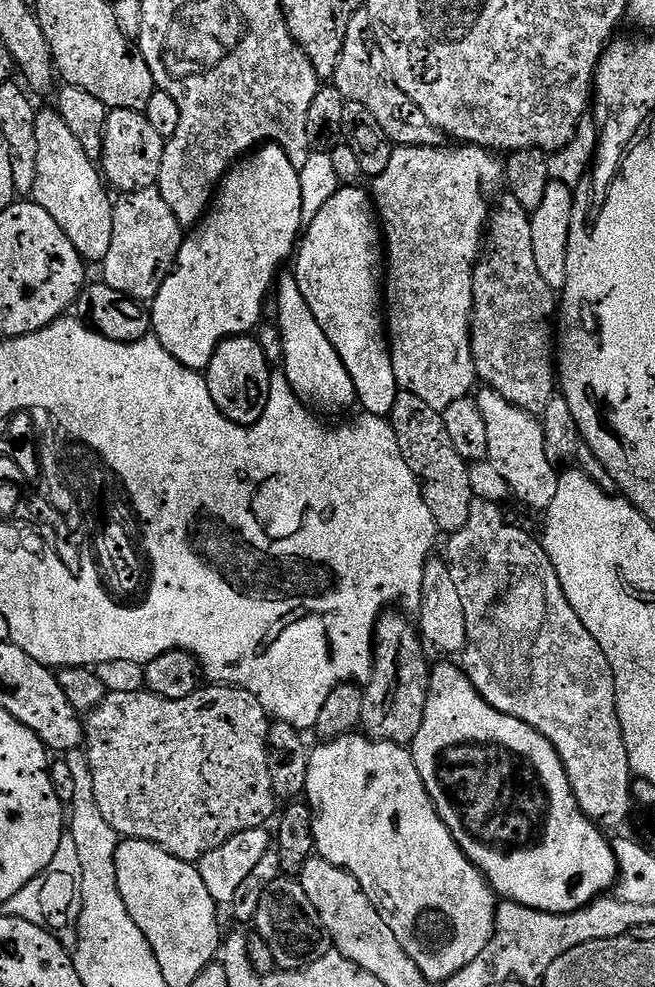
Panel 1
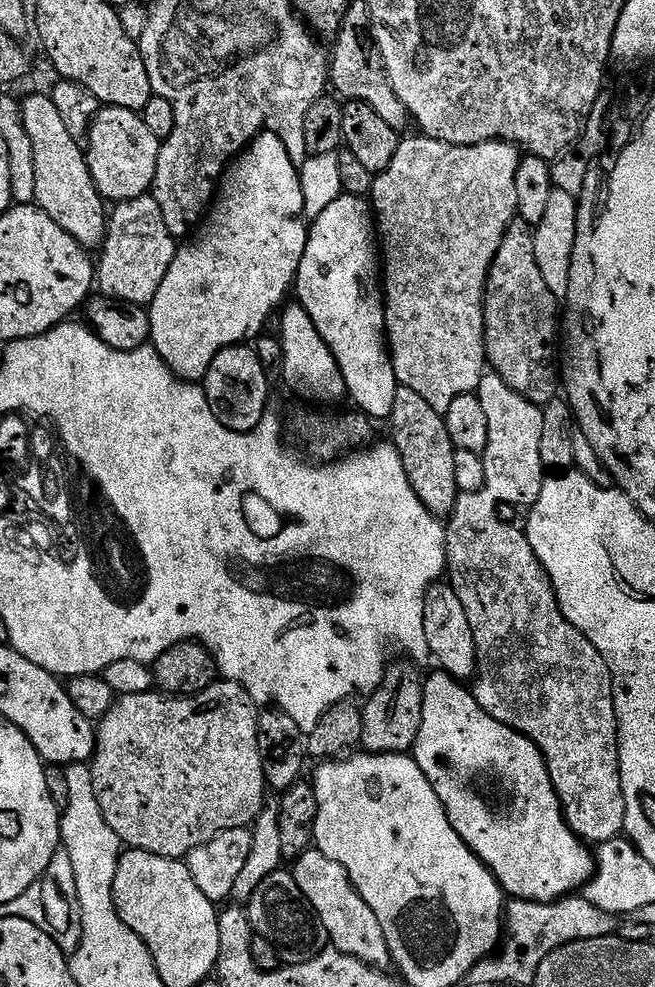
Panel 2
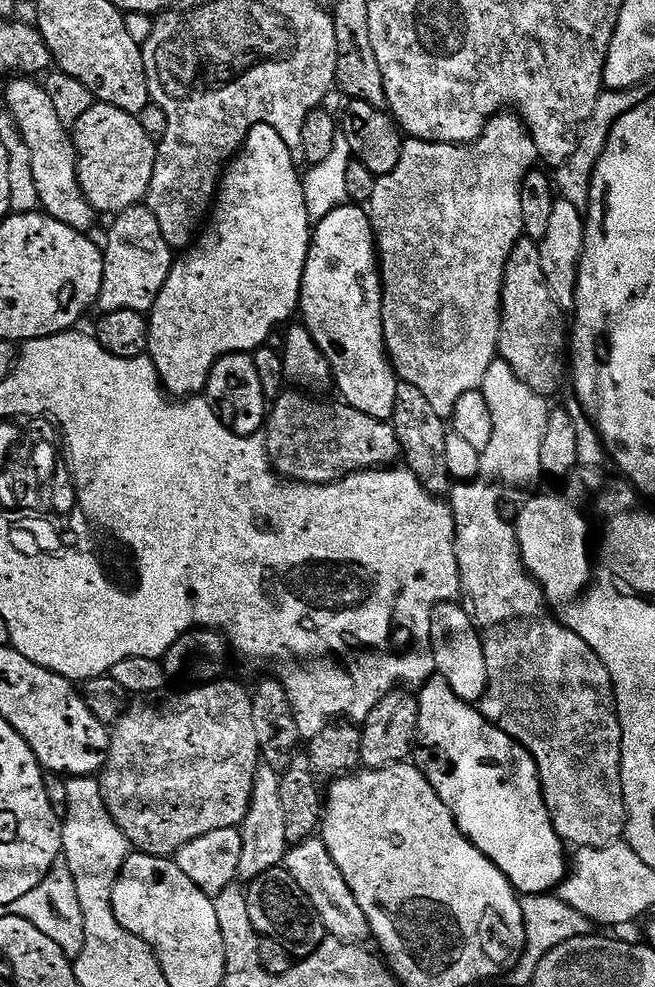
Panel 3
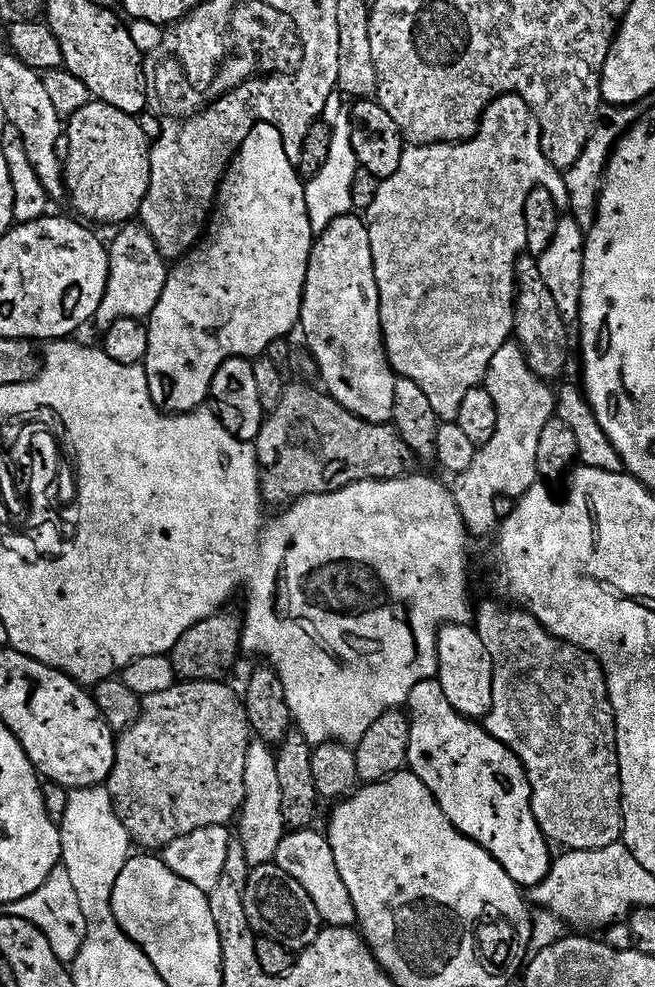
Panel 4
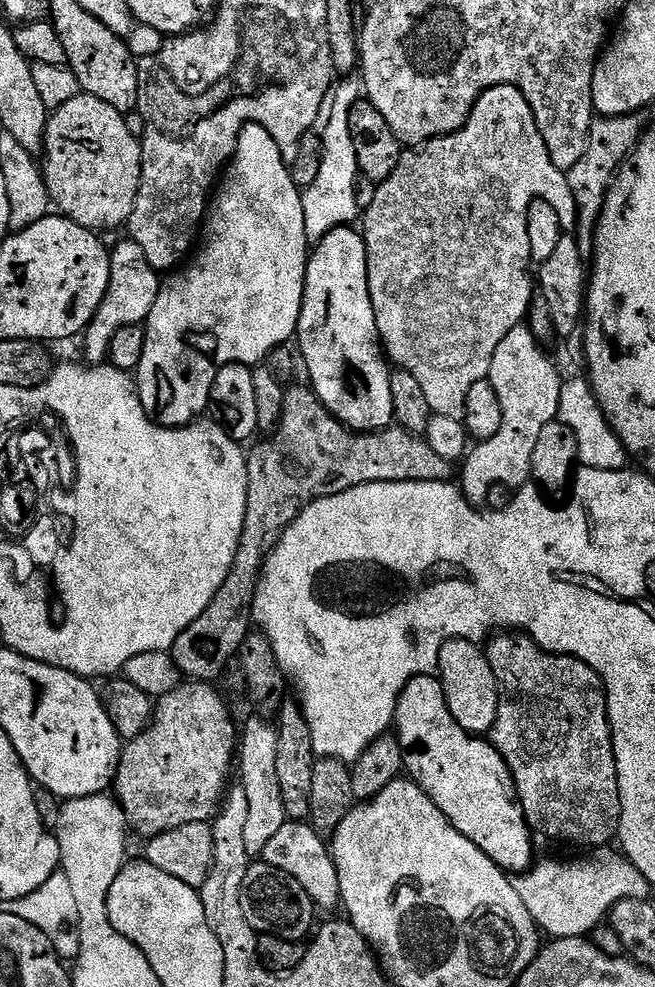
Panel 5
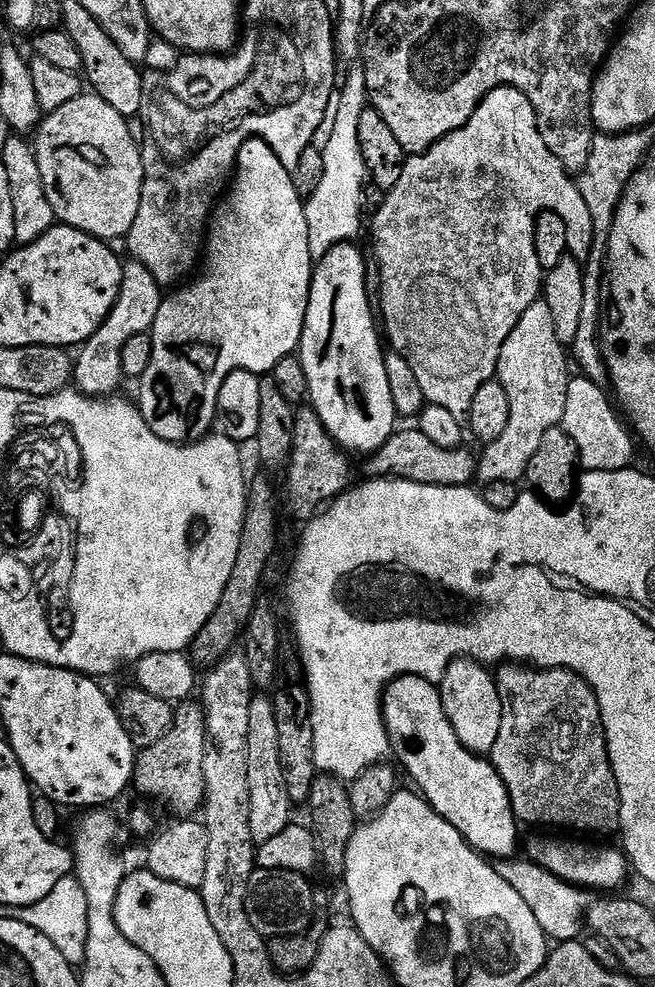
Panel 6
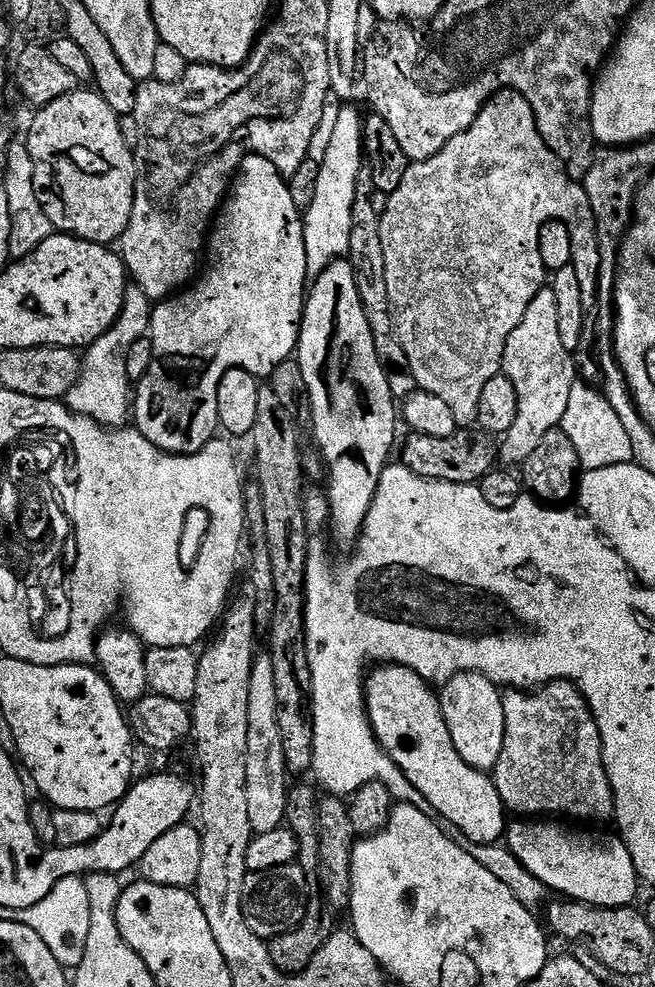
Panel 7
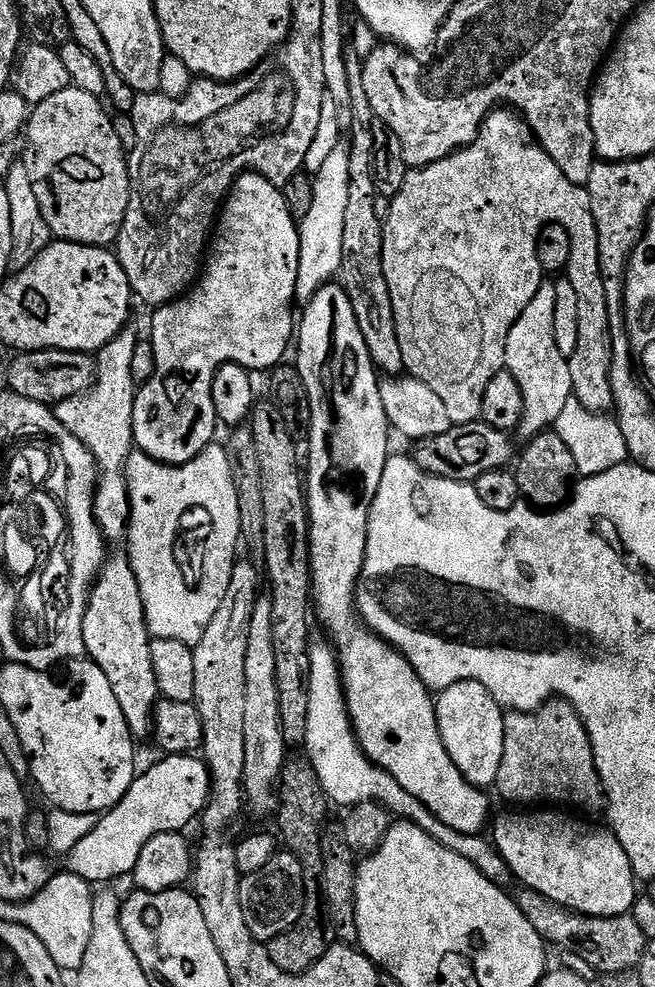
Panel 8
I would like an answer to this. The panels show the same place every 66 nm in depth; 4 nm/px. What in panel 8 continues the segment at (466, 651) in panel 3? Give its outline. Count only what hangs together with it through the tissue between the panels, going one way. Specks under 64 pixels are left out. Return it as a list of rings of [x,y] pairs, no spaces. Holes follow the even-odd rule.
[[[477,680],[454,682],[454,686],[443,689],[435,697],[435,702],[438,730],[446,754],[450,754],[454,766],[462,770],[474,787],[491,789],[498,778],[498,766],[502,766],[505,709]]]

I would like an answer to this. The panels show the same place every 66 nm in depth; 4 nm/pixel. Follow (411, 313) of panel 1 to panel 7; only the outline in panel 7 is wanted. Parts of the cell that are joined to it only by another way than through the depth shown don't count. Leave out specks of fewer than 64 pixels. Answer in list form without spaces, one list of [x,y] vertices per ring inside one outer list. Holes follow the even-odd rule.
[[[504,89],[496,93],[484,105],[478,118],[462,134],[450,138],[434,158],[426,158],[409,163],[406,174],[402,174],[402,183],[398,190],[388,193],[386,210],[380,213],[380,230],[382,232],[382,255],[386,257],[386,290],[390,294],[390,318],[394,322],[394,334],[406,350],[406,358],[410,358],[410,370],[414,370],[416,387],[421,392],[434,394],[434,398],[442,398],[446,406],[454,413],[457,429],[468,430],[476,424],[478,418],[478,402],[482,390],[490,378],[501,375],[504,366],[504,351],[510,334],[514,334],[518,322],[522,322],[522,314],[526,314],[526,306],[534,302],[534,294],[538,294],[546,286],[546,273],[542,266],[540,253],[540,231],[547,220],[561,221],[568,226],[571,234],[572,262],[570,267],[578,274],[578,287],[582,289],[582,306],[585,310],[597,307],[599,294],[600,248],[597,238],[596,218],[590,198],[579,180],[572,180],[557,155],[550,150],[542,138],[534,118],[533,108],[522,94],[512,89]]]

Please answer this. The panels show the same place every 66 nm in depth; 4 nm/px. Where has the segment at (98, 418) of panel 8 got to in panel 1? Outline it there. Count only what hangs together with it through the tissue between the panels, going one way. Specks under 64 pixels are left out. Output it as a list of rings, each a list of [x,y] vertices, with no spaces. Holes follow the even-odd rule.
[[[159,187],[125,192],[119,199],[112,205],[114,238],[110,238],[110,254],[102,261],[102,280],[131,300],[151,302],[172,271],[186,232]]]

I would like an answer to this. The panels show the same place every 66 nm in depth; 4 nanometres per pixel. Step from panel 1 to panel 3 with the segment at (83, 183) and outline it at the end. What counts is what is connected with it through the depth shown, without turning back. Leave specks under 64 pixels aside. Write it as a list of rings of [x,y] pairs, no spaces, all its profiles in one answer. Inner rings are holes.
[[[12,78],[7,84],[4,100],[8,104],[5,105],[16,119],[26,146],[30,146],[30,170],[34,170],[34,186],[38,190],[40,208],[58,222],[66,222],[66,226],[79,232],[88,232],[91,224],[98,219],[98,213],[90,206],[88,195],[80,184],[76,145],[69,129],[58,118],[54,102],[50,102],[50,94],[46,94],[43,83],[32,78]]]

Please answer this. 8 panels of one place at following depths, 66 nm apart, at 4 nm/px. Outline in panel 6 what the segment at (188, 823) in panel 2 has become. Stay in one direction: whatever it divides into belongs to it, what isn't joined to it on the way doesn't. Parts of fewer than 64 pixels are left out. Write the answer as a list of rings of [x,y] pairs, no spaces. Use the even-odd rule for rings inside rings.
[[[181,703],[175,709],[170,730],[166,730],[154,746],[143,749],[136,757],[134,788],[142,795],[165,804],[176,818],[195,817],[204,803],[204,710],[199,703],[192,703]]]

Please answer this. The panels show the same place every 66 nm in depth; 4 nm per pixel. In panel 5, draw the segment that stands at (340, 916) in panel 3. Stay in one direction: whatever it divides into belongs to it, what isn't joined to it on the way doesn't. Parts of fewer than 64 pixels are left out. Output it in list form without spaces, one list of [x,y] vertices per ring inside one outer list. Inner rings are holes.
[[[285,822],[282,830],[274,834],[270,842],[266,842],[262,853],[263,863],[274,866],[278,870],[286,870],[290,878],[298,878],[302,882],[302,890],[310,894],[317,909],[340,908],[342,904],[340,879],[336,869],[336,857],[329,841],[320,836],[308,822]]]

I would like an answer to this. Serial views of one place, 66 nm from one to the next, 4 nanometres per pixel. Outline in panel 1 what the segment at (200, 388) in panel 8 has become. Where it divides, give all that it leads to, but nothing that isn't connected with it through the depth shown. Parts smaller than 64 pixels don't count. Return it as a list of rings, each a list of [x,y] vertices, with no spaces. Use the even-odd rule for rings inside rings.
[[[267,143],[255,149],[251,154],[237,160],[229,168],[223,180],[220,181],[218,191],[214,196],[214,204],[215,207],[205,215],[204,219],[185,235],[182,246],[178,250],[176,263],[172,265],[172,271],[168,273],[166,282],[162,282],[158,294],[150,302],[152,332],[162,342],[162,346],[166,350],[170,350],[170,354],[174,354],[174,358],[178,358],[178,362],[182,362],[182,366],[193,368],[198,373],[203,373],[207,369],[210,358],[214,358],[214,350],[221,342],[230,339],[231,336],[242,336],[251,333],[261,323],[264,316],[264,299],[273,291],[278,279],[278,273],[281,271],[281,269],[279,270],[280,264],[286,263],[287,260],[289,263],[293,259],[294,253],[298,248],[298,241],[302,236],[302,229],[306,224],[306,221],[302,218],[300,170],[292,165],[286,150],[282,150],[276,144]]]

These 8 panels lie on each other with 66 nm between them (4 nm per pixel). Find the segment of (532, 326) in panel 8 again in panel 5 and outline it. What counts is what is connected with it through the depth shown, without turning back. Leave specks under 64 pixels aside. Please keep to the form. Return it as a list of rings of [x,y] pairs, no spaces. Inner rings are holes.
[[[527,323],[514,326],[506,338],[502,338],[498,350],[494,350],[494,362],[490,362],[488,381],[494,386],[494,394],[502,402],[502,426],[498,434],[489,440],[481,440],[469,451],[463,461],[464,484],[462,491],[469,504],[480,506],[495,484],[504,484],[513,490],[529,483],[532,475],[534,446],[543,428],[553,423],[559,414],[559,392],[562,375],[556,364],[544,353],[545,345],[536,339]]]

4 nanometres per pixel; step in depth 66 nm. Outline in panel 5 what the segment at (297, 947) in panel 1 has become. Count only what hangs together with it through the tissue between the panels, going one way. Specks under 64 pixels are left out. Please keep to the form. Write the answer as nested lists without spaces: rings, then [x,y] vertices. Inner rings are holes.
[[[252,862],[248,865],[242,894],[242,910],[246,914],[246,922],[250,922],[252,929],[260,936],[277,936],[304,942],[313,935],[317,927],[318,909],[310,894],[302,890],[302,882],[298,882],[298,878],[290,878],[286,870],[278,870],[263,862]]]

